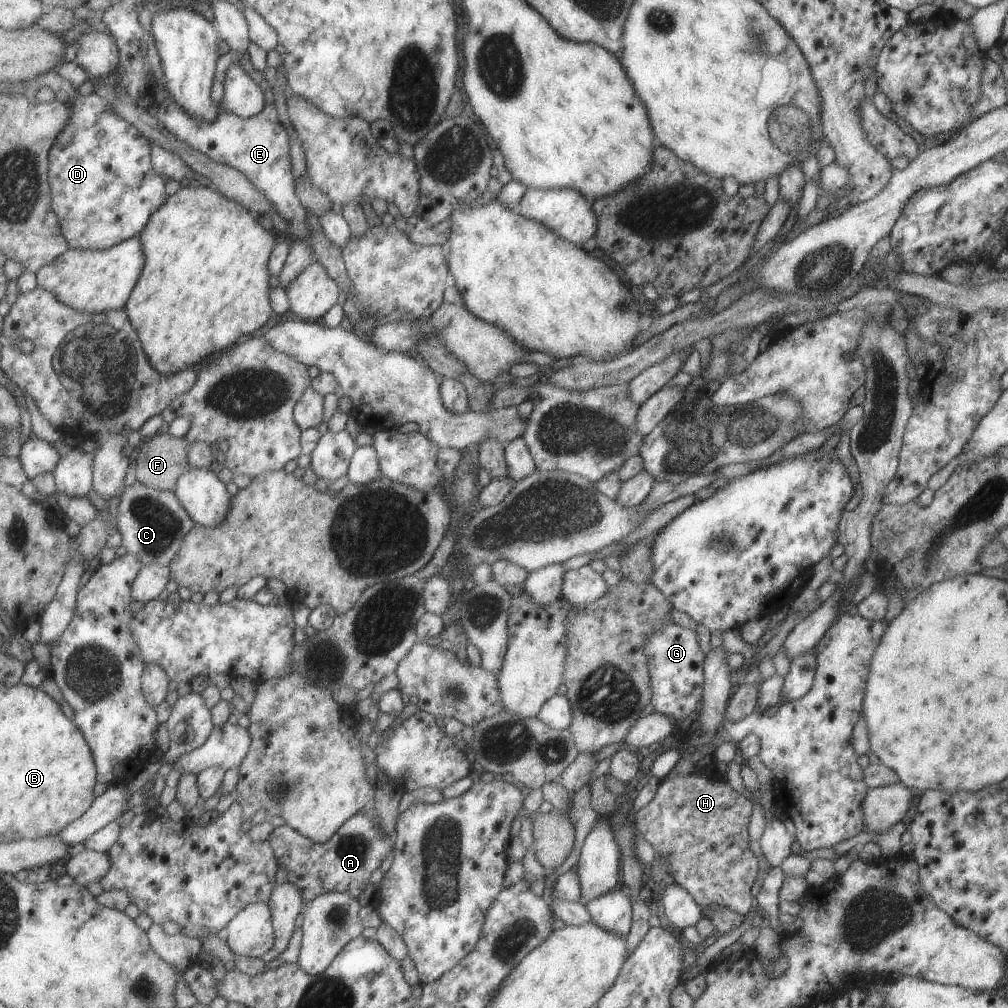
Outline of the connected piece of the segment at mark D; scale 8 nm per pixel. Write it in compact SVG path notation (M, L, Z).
M99 94L81 95L74 105L71 105L74 115L72 120L66 126L66 129L59 135L55 146L50 152L50 183L52 184L52 205L55 212L60 216L61 226L65 232L69 246L74 249L91 249L92 251L101 249L110 249L117 246L130 238L140 236L147 228L153 214L157 212L168 199L167 190L165 190L164 176L157 172L156 165L152 163L152 141L150 141L138 128L137 125L132 125L122 116L115 116L110 111L110 105L103 100Z

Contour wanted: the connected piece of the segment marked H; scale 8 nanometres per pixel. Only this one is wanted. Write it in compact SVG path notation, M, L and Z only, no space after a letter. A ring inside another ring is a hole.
M711 766L701 776L671 778L659 784L653 799L636 812L636 834L664 859L673 882L689 892L703 917L713 907L745 915L753 904L749 892L759 870L747 843L750 800L735 792Z

